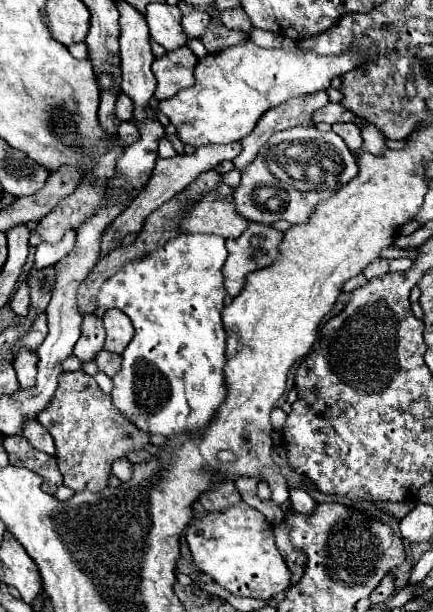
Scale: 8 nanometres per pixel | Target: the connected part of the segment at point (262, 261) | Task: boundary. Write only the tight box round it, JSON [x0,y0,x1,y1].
[223,224,283,296]

